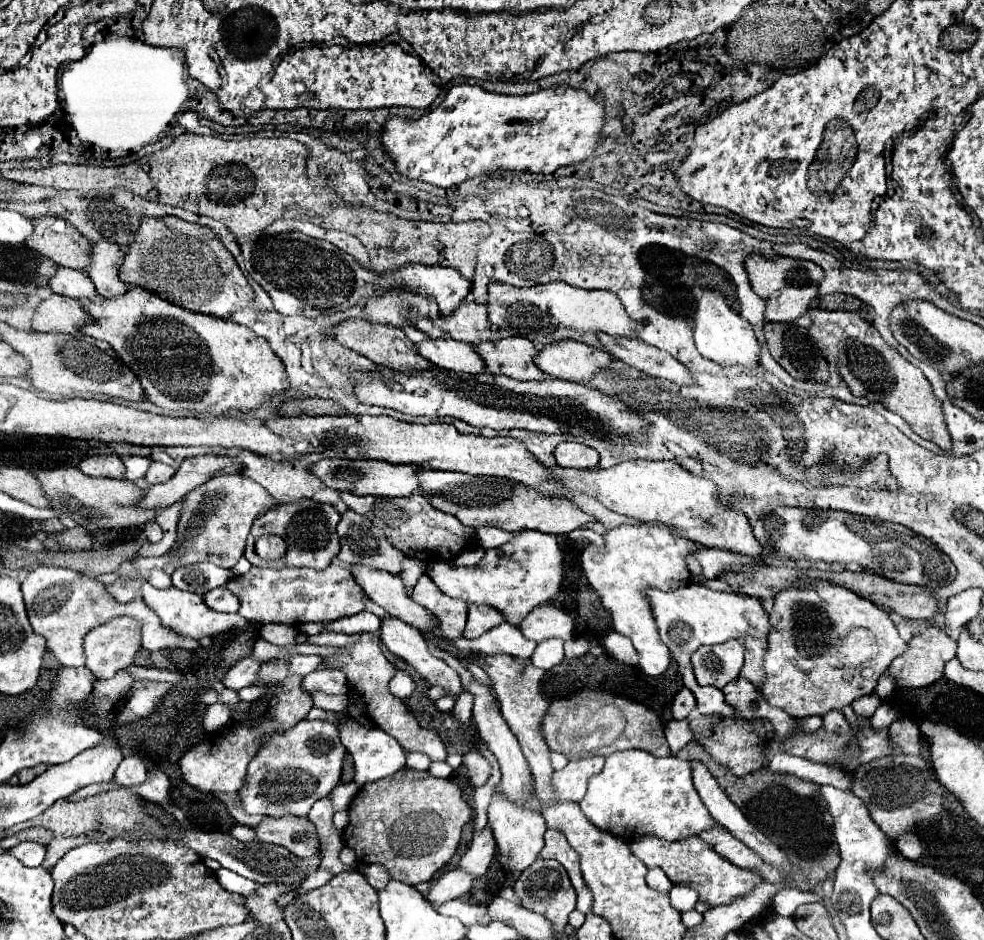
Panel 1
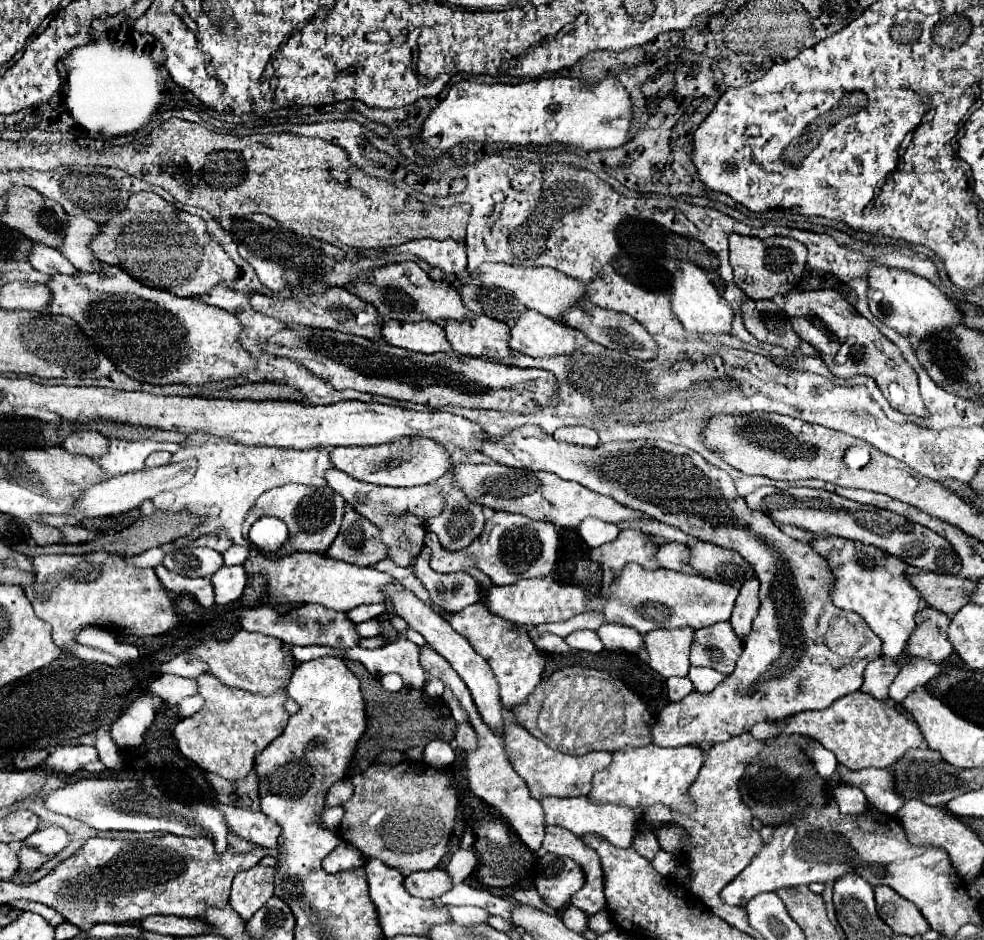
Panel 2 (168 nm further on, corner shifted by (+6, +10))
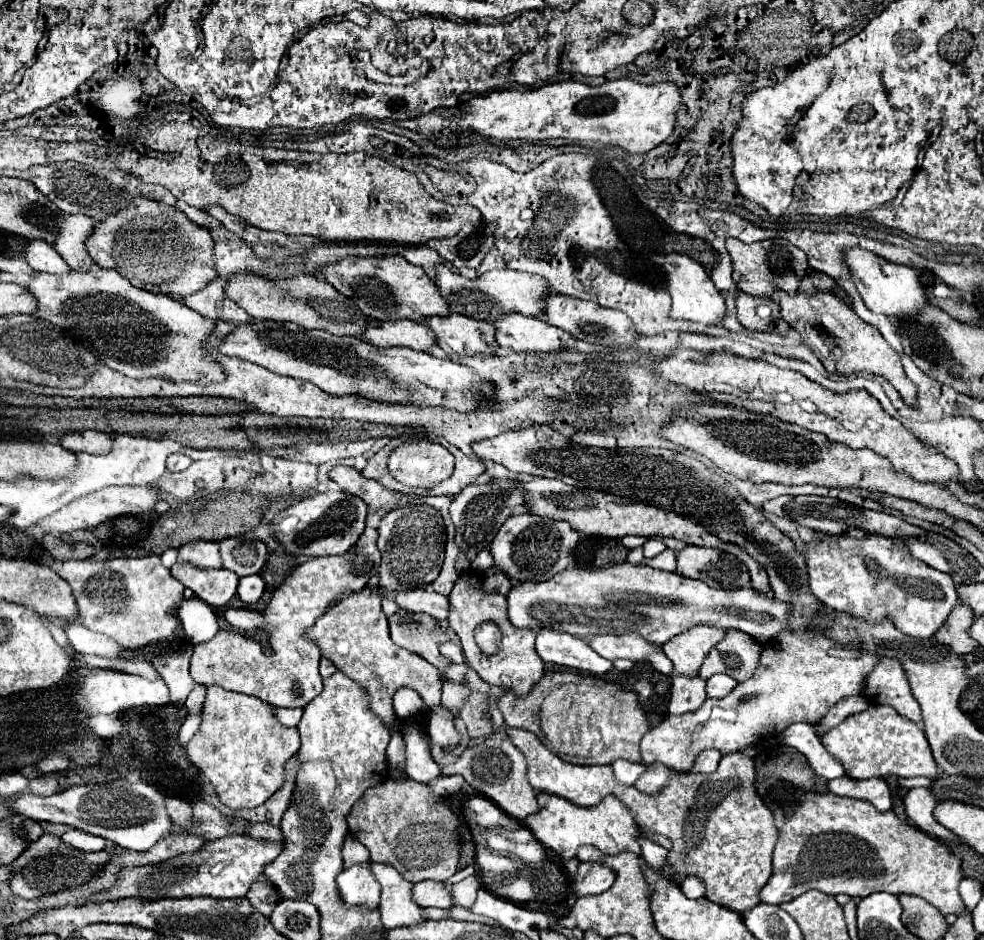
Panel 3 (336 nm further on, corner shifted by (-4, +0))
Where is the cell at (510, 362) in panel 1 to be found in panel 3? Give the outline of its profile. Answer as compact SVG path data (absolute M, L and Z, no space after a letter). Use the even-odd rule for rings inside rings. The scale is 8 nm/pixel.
M450 313L448 317L428 317L426 325L434 331L438 345L444 351L452 351L458 355L496 353L494 325L488 321L474 321L466 315Z

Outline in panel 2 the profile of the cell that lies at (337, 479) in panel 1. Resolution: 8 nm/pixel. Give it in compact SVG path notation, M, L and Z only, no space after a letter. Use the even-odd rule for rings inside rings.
M420 439L420 447L424 447L424 453L418 455L408 455L406 451L408 441L398 441L398 443L386 443L386 445L376 445L376 447L336 447L330 453L330 461L336 469L348 473L350 477L374 485L390 485L390 487L416 487L416 485L426 485L432 483L434 479L442 477L450 467L450 453L430 441L430 439Z

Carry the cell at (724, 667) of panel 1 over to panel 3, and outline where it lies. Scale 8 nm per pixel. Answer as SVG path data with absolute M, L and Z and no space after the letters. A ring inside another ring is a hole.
M736 629L728 631L726 637L706 655L698 675L708 679L714 673L726 673L736 681L746 681L758 669L760 653L762 645L754 637Z

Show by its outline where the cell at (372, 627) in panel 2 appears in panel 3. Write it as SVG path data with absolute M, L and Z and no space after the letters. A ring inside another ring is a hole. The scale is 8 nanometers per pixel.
M398 611L388 617L390 637L396 645L418 653L430 661L440 671L450 665L448 659L440 655L440 645L450 641L448 633L430 615L410 615L410 611Z

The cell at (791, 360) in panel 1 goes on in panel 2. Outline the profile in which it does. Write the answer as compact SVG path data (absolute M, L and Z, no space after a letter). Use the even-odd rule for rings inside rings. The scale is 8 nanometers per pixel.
M746 299L742 305L742 317L746 329L762 343L778 345L788 353L800 349L802 339L792 329L790 317L774 301Z

